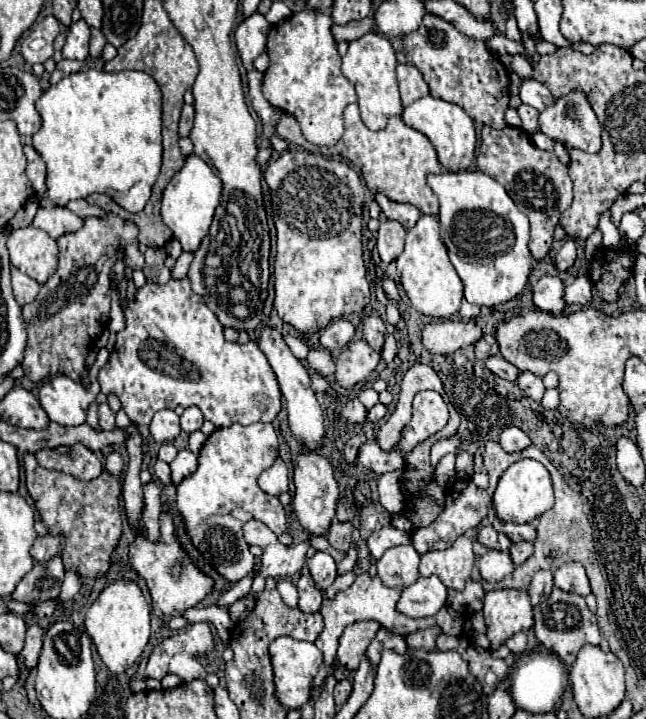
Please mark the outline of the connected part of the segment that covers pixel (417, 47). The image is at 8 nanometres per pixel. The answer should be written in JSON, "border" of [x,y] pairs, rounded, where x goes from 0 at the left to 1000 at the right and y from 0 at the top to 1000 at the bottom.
{"border":[[[661,19],[655,25],[652,39],[639,47],[627,53],[627,67],[630,67],[630,86],[639,89],[658,108],[658,114],[664,117],[667,134],[701,142],[707,147],[714,147],[738,172],[751,172],[760,178],[782,178],[782,156],[788,150],[788,100],[785,95],[772,86],[772,81],[766,81],[745,56],[732,56],[720,47],[714,47],[701,33]]]}

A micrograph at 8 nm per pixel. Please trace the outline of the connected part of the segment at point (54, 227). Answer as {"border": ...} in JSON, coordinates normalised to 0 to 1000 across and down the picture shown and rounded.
{"border":[[[60,287],[51,309],[54,317],[70,320],[79,331],[91,331],[94,325],[116,323],[128,314],[128,306],[113,298],[107,289],[91,289],[91,287]]]}

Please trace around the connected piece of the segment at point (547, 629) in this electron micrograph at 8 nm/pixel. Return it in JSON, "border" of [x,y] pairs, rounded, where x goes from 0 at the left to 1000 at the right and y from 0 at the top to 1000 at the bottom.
{"border":[[[856,818],[853,829],[837,837],[834,843],[825,846],[828,854],[828,885],[831,890],[856,910],[862,910],[875,924],[887,924],[893,915],[893,907],[906,898],[906,896],[918,896],[927,898],[930,896],[930,882],[927,882],[927,871],[924,871],[924,860],[921,854],[909,846],[906,834],[893,826],[881,826],[872,823],[865,818]]]}

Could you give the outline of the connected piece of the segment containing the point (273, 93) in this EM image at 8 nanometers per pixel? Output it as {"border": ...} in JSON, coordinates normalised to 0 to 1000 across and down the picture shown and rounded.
{"border":[[[472,14],[420,36],[413,50],[416,95],[407,108],[407,131],[426,150],[460,164],[472,195],[488,203],[519,203],[528,195],[531,153],[540,142],[553,142],[550,120],[528,100],[512,36],[512,22]]]}

